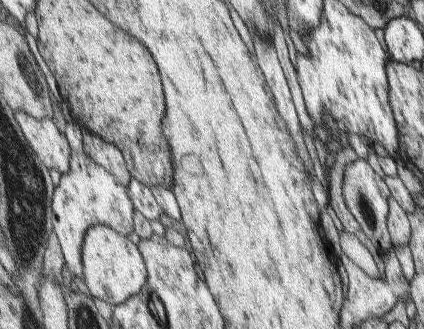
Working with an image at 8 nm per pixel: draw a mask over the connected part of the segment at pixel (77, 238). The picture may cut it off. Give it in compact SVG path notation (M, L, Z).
M75 121L68 122L65 134L69 139L72 155L70 173L62 174L54 191L54 224L55 233L61 245L61 251L66 261L66 267L71 272L72 277L82 278L83 268L83 243L90 227L94 225L110 225L116 229L120 235L128 237L134 232L134 210L136 205L128 195L128 185L116 179L112 173L108 173L104 167L94 161L86 147L84 147L84 133L81 124Z

